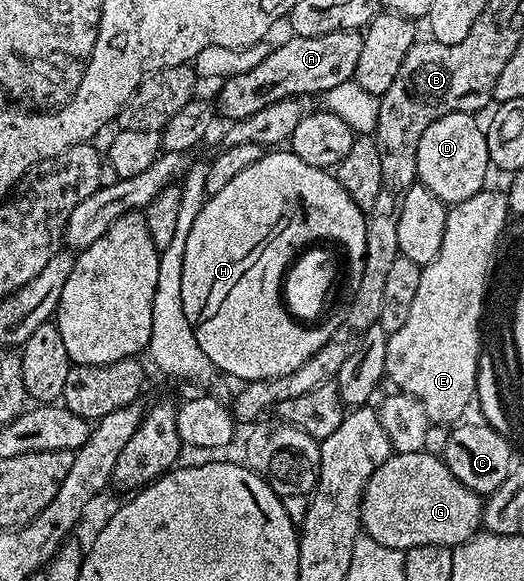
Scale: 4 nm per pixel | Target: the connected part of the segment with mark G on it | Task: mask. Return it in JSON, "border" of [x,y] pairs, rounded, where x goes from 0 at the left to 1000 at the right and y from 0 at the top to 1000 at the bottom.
{"border":[[[817,775],[800,780],[750,780],[739,793],[731,793],[731,800],[723,800],[723,807],[716,807],[716,814],[708,814],[689,857],[689,904],[695,919],[723,931],[723,938],[739,938],[769,950],[792,938],[845,938],[866,943],[912,919],[920,905],[920,854],[885,838],[865,819],[861,807],[853,807],[847,788],[834,785],[832,790],[819,781]]]}

